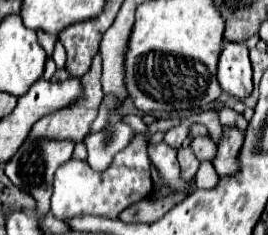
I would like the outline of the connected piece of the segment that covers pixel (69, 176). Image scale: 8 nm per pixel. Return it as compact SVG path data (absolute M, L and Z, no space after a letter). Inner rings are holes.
M136 135L134 141L122 149L116 157L110 169L104 173L96 173L90 169L86 161L70 159L64 163L56 175L54 175L54 193L52 193L52 205L50 213L56 219L70 219L70 217L82 217L82 215L100 215L116 219L122 209L128 205L146 199L152 191L152 177L148 171L148 153L146 153L146 137Z

